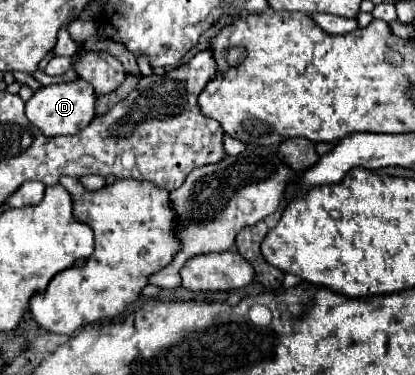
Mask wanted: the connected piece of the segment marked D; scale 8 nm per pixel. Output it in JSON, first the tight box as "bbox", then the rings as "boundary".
{"bbox":[25,79,95,137],"boundary":[[[83,79],[67,81],[67,83],[57,83],[57,85],[47,85],[35,91],[35,95],[27,101],[25,113],[33,125],[37,125],[47,137],[57,137],[57,135],[73,135],[81,129],[85,129],[93,117],[95,117],[95,89],[91,83]]]}

